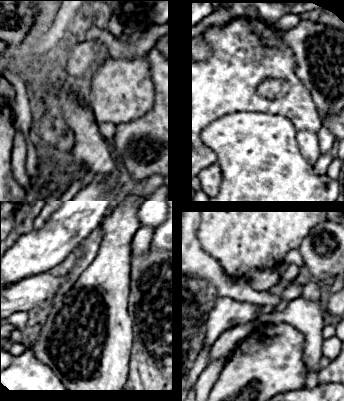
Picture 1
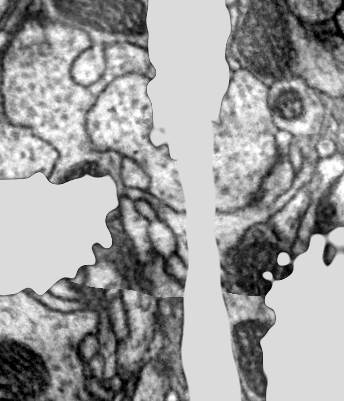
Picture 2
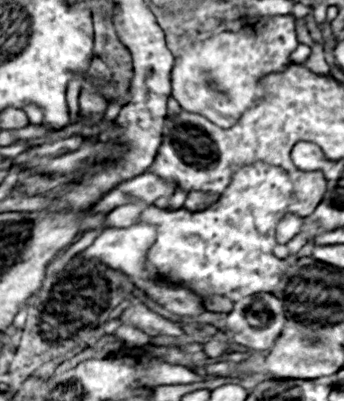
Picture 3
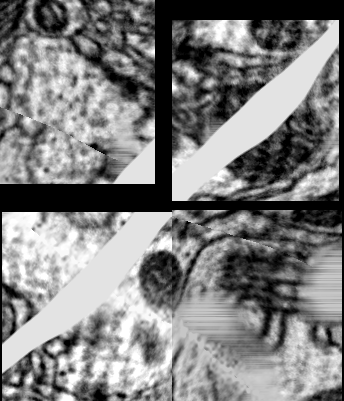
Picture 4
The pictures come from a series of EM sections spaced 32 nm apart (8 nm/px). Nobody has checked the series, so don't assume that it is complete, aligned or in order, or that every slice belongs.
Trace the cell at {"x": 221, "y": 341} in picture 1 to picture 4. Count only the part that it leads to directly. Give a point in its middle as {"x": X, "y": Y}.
{"x": 182, "y": 67}

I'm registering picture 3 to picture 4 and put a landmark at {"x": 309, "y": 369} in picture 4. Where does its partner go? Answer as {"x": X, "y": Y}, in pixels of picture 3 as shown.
{"x": 34, "y": 78}

